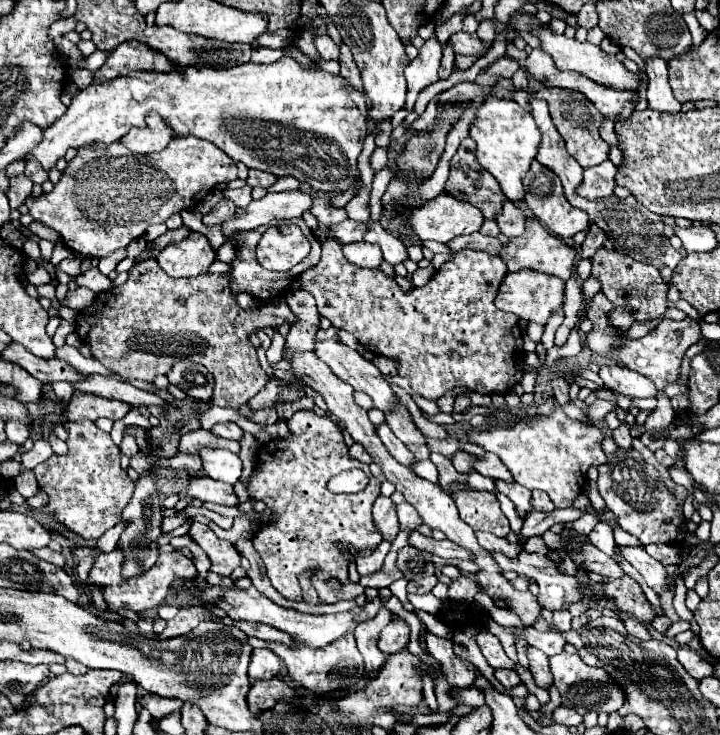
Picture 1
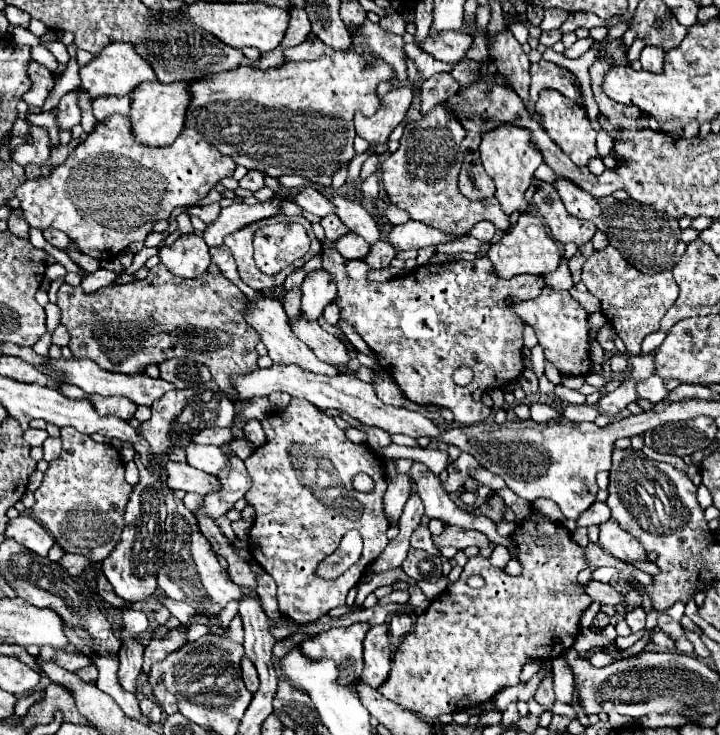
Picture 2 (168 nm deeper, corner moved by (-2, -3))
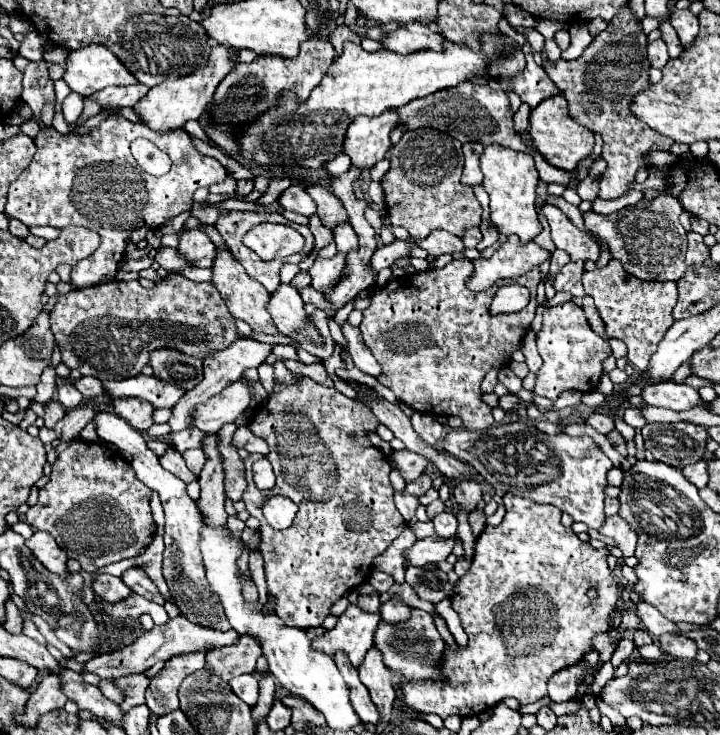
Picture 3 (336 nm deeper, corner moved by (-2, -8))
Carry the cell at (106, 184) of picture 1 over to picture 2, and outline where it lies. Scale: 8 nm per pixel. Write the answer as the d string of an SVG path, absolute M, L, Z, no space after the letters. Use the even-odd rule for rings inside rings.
M114 115L104 123L104 131L96 131L96 135L88 135L68 159L58 165L50 177L40 177L36 181L26 181L18 187L16 197L20 199L20 207L24 211L24 219L30 227L40 231L60 229L64 231L72 243L86 255L102 261L110 259L110 255L118 255L134 241L144 241L152 231L154 223L160 219L170 219L170 213L176 207L188 207L200 203L208 191L224 177L232 177L236 163L226 155L220 155L216 147L212 147L198 131L184 129L182 135L168 147L160 151L148 151L148 147L140 147L132 139L130 119L122 119L122 115Z

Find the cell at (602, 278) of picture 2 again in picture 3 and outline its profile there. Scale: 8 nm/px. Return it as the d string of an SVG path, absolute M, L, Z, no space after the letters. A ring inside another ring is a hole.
M610 260L610 264L602 270L584 272L582 276L586 294L594 298L594 304L606 324L606 334L610 338L618 338L628 346L628 360L638 370L648 370L650 356L656 352L658 342L664 338L664 332L674 324L672 308L676 306L676 282L644 282L636 280L636 276L624 272L618 260Z

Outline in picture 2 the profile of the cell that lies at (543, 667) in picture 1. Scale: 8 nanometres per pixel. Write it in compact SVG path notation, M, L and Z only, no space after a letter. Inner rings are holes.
M548 669L546 679L542 679L542 683L538 685L538 691L536 691L536 695L534 695L534 699L536 699L540 705L544 705L544 709L546 709L546 711L550 711L552 703L556 701L556 699L554 699L552 683L554 683L554 675L552 675L552 669Z

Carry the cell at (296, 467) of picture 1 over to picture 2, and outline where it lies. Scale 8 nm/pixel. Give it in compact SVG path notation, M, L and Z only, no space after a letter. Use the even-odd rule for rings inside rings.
M292 399L290 405L280 411L272 413L262 421L262 427L266 431L268 443L258 447L244 463L248 469L248 475L252 477L252 487L246 493L246 501L254 505L256 509L256 519L250 529L250 553L256 563L264 567L266 573L272 575L272 579L278 585L278 605L282 615L288 619L294 619L298 623L308 623L324 617L330 609L346 605L346 595L348 591L360 581L364 571L374 563L384 547L388 545L386 529L388 521L384 515L382 507L382 495L386 491L386 473L384 473L384 463L374 455L372 449L366 445L356 445L352 443L344 431L334 423L332 417L324 415L318 407L304 399ZM364 471L368 473L376 489L372 493L358 493L352 489L352 477ZM356 529L362 535L364 549L360 559L338 579L334 581L324 581L314 575L316 565L330 553L334 553L346 535L346 531Z

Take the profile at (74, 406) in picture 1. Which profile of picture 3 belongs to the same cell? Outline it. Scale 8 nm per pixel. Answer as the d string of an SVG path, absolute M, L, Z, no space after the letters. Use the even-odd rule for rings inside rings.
M140 398L114 400L114 410L120 418L124 418L138 432L146 432L154 424L154 420L152 420L154 406L146 400L140 400Z

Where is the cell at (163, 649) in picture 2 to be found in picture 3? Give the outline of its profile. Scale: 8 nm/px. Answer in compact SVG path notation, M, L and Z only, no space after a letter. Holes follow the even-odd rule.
M144 674L128 676L128 678L118 678L116 680L120 688L124 688L124 700L120 704L122 714L126 714L130 708L138 706L144 702L144 692L148 688L148 678Z

